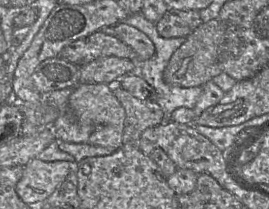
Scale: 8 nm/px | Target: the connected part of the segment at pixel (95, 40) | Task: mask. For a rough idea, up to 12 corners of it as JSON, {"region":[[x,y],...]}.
{"region":[[101,30],[70,43],[59,56],[79,67],[103,57],[135,58]]}

